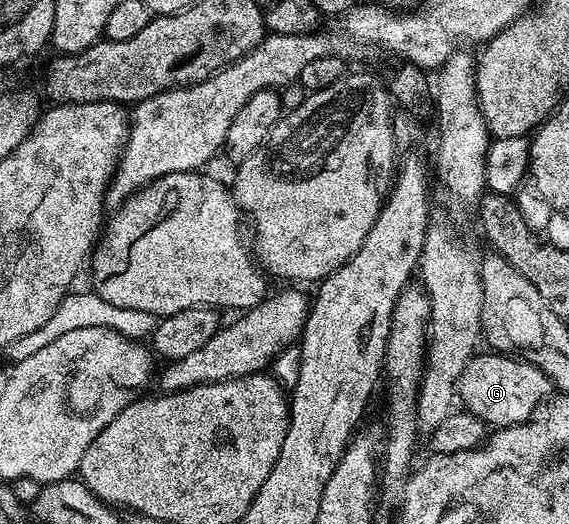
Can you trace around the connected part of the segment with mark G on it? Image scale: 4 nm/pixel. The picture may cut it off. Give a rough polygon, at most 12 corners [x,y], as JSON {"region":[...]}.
{"region":[[485,352],[458,377],[461,408],[490,427],[524,423],[551,396],[548,375]]}

